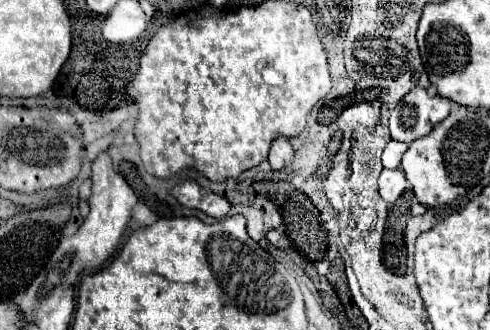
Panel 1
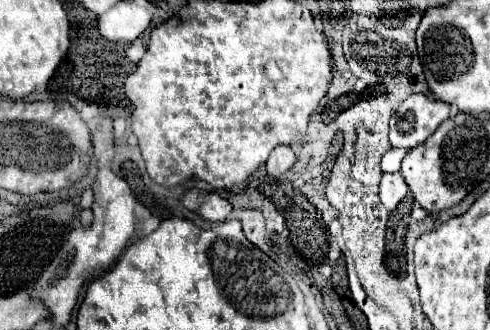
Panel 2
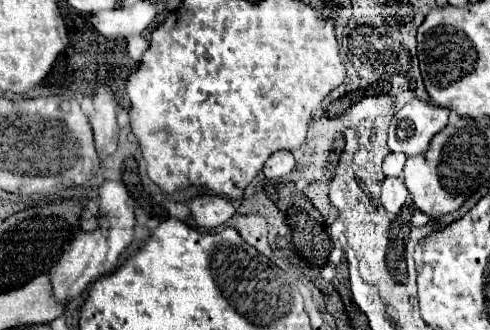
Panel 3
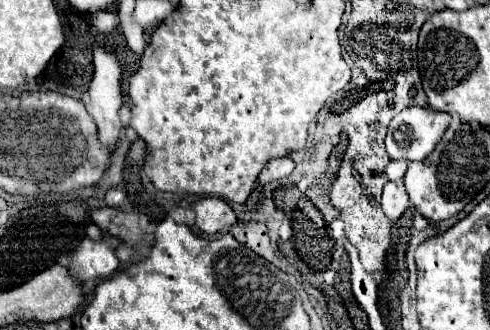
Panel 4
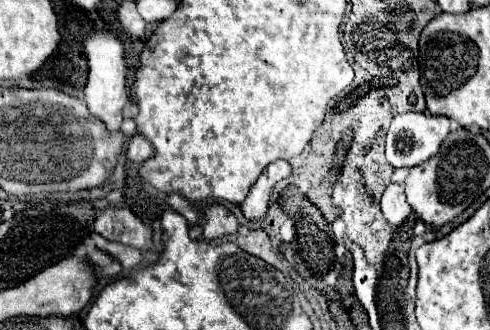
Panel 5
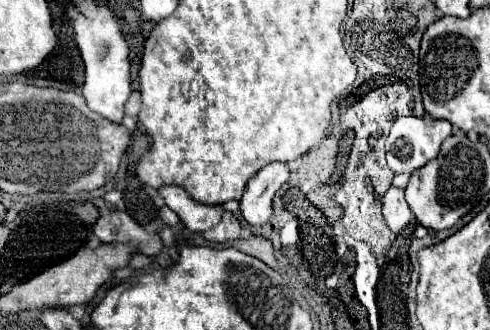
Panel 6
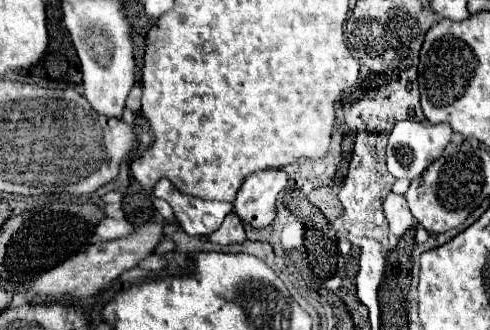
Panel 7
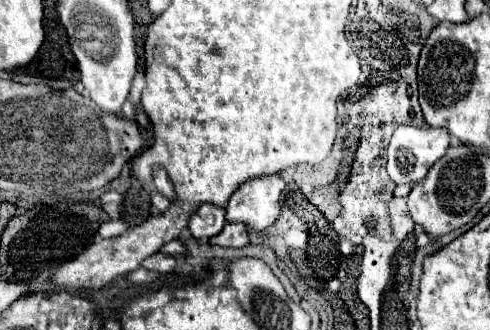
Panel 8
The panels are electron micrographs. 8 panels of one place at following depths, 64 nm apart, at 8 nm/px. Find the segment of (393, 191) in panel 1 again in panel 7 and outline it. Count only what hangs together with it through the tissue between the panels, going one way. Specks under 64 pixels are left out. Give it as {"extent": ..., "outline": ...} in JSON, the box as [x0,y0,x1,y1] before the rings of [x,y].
{"extent":[384,192,414,238],"outline":[[[390,192],[386,196],[386,200],[384,200],[384,216],[386,216],[388,224],[390,224],[390,232],[394,236],[398,236],[398,238],[414,224],[414,216],[412,216],[412,212],[408,208],[408,202],[406,202],[406,198],[402,194]]]}

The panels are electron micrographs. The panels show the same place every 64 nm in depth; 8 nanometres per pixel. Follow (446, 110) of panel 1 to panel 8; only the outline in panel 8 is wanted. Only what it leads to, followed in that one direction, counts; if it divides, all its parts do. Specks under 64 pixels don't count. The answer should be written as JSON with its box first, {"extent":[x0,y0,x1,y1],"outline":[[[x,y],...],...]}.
{"extent":[388,126,450,184],"outline":[[[398,126],[388,144],[388,174],[396,184],[412,184],[426,176],[430,166],[442,158],[448,150],[450,134],[446,128],[416,128],[416,126]]]}

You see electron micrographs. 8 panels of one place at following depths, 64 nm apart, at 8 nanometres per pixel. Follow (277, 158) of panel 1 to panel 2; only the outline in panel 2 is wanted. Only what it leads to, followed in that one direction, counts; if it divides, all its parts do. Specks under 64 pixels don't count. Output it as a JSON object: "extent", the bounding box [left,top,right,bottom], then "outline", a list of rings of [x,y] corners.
{"extent":[266,146,296,176],"outline":[[[278,146],[276,150],[272,150],[272,154],[266,160],[266,170],[270,176],[280,176],[284,174],[288,168],[292,168],[292,164],[296,162],[296,156],[292,152],[290,146]]]}

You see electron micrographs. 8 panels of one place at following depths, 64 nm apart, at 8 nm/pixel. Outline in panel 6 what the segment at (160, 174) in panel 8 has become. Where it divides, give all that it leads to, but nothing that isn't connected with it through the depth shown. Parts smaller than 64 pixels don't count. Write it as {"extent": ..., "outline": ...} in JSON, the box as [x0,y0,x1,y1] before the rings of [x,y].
{"extent":[158,186,238,232],"outline":[[[166,186],[166,188],[160,188],[158,192],[164,198],[166,206],[172,208],[180,216],[184,226],[192,232],[204,232],[204,230],[210,230],[212,226],[216,226],[220,222],[220,214],[224,210],[232,210],[232,212],[238,210],[238,202],[226,202],[220,206],[200,204],[200,202],[192,200],[178,186]]]}

